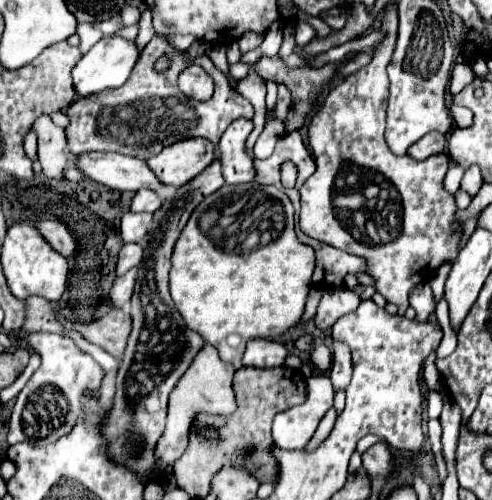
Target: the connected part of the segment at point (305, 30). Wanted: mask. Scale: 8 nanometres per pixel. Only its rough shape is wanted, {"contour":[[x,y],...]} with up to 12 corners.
{"contour":[[304,21],[295,26],[296,49],[306,47],[316,32]]}

